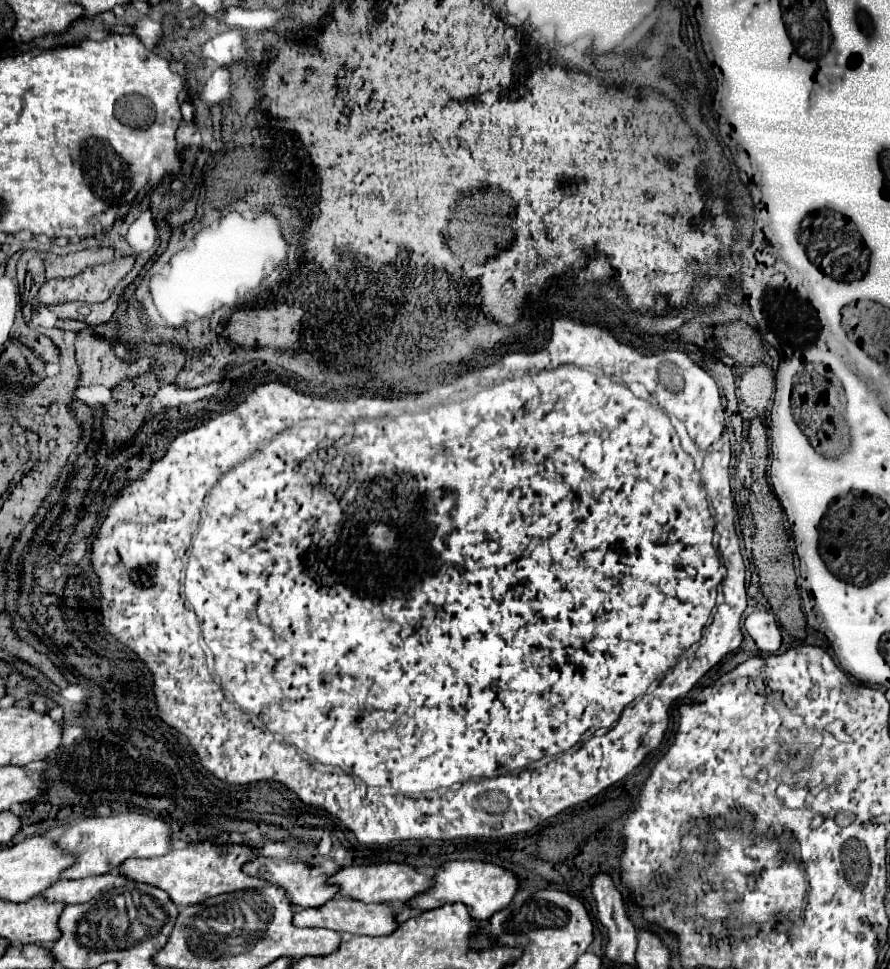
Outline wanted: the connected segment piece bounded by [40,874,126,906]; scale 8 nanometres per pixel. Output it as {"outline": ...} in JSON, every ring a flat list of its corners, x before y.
{"outline":[[102,874,102,876,90,876,82,880,60,880,50,890,42,892,40,896,48,902,62,902,62,904,82,904,88,902,90,898,118,888,126,884,126,880,120,874]]}

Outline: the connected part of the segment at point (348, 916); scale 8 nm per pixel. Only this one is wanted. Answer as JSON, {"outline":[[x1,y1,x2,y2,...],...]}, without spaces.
{"outline":[[332,898,322,906,316,908,306,908,306,910,296,910,294,912,294,926,302,928,330,928,346,934,356,934,356,936,386,936,396,930,394,922,394,912,392,908,384,904,364,904,352,898]]}

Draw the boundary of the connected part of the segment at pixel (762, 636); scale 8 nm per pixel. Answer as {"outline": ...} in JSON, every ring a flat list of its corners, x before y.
{"outline":[[752,612,744,620,744,628,748,630,748,634,754,638,762,652,776,652,782,644,780,626,776,624,772,612]]}

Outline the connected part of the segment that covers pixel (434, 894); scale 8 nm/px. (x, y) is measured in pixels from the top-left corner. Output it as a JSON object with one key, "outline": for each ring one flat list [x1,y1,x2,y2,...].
{"outline":[[452,860,452,862,444,862,436,874,432,876,432,888,428,892,416,894,412,900,406,902,408,908,412,910,430,910,430,908,438,908,442,904,452,904,452,902,462,902,470,908,470,916,476,922,486,922,494,912,502,910,504,906,508,906,514,898,514,892,518,888,518,880,488,862,476,862,476,860]]}

